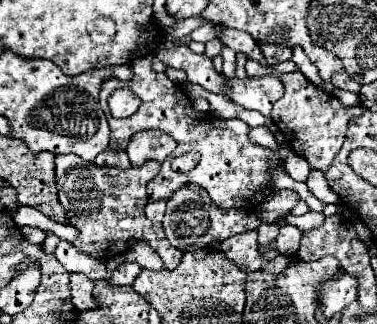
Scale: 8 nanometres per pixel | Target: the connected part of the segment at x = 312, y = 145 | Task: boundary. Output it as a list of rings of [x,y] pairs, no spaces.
[[[301,71],[277,75],[285,87],[283,97],[273,107],[273,122],[279,131],[285,135],[287,145],[301,157],[309,161],[313,169],[327,171],[331,167],[333,157],[343,145],[347,121],[361,113],[361,107],[343,107],[337,97],[315,87]]]

